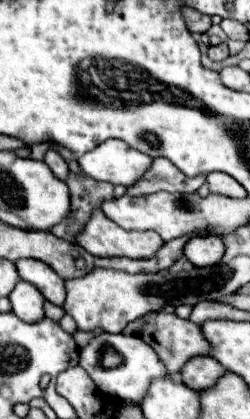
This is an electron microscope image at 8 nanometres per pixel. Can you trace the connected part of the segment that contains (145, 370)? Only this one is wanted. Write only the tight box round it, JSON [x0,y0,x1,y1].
[80,332,168,402]

